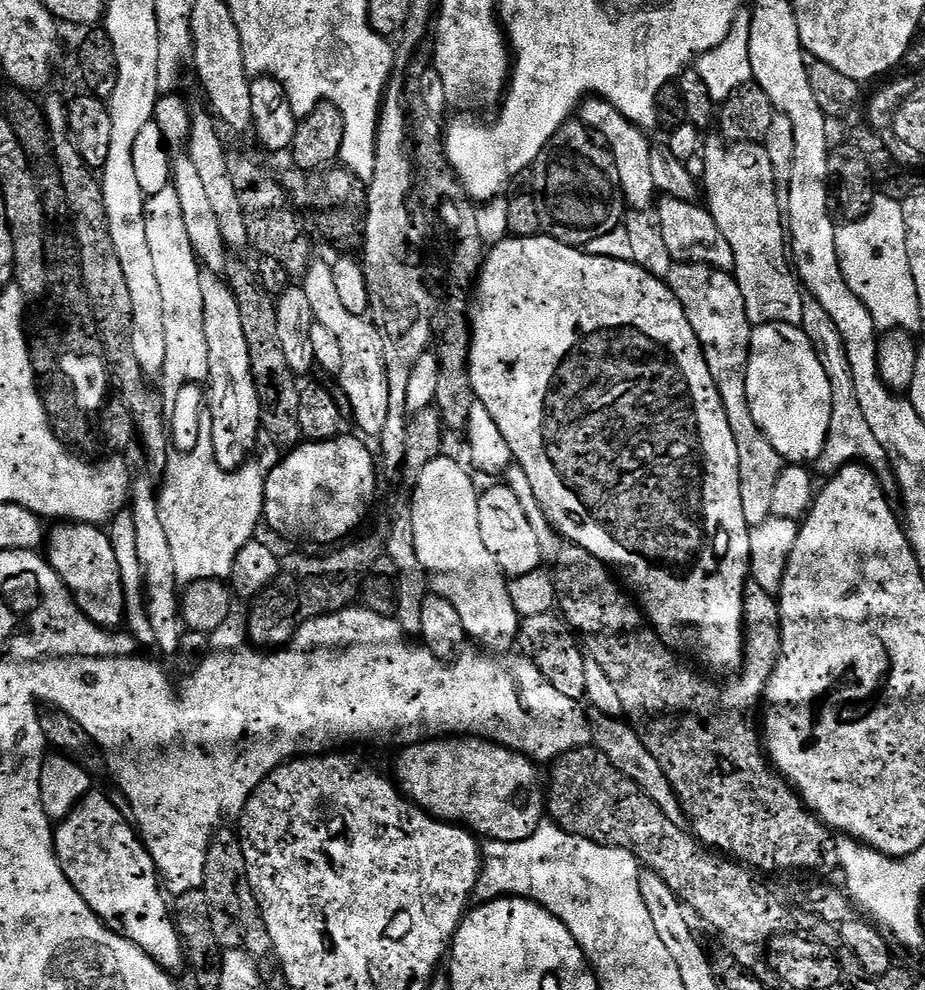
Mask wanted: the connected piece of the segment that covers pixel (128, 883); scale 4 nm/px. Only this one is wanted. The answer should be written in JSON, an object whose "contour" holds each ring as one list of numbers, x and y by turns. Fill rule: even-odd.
{"contour":[[96,795,85,796,66,819,59,821,54,832,58,862,66,878,72,881,74,890,78,890,80,897,98,913,101,920,120,920,119,927,128,939,144,949,158,967,169,974,176,974,176,971,186,964,186,952,182,947,182,937,170,915,169,901,167,904,160,893,162,880,156,871,156,863,144,847,144,842,140,839,137,829,130,823,129,817,125,813,124,817,106,797]]}

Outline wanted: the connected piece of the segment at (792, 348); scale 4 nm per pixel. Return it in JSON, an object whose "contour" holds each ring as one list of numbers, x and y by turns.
{"contour":[[777,323,759,325,747,353,744,385,748,402,770,446,792,466,819,461,834,413,830,378,816,351,817,345,802,327]]}

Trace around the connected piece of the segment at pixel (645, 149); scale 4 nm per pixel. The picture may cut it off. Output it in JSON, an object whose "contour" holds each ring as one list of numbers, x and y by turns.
{"contour":[[589,97,581,103,578,118,583,124,601,131,609,138,610,147,615,153,616,164,620,175,620,184,623,189,624,201,627,207,634,212,644,212,649,208,656,191,651,178,651,156,653,145,647,136,630,121,629,117,616,105,599,97]]}

